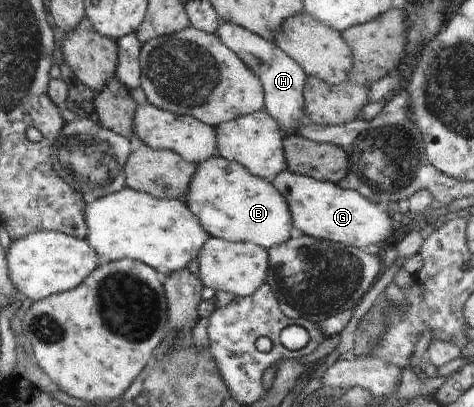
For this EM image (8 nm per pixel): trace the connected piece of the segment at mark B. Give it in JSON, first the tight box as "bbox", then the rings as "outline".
{"bbox":[183,155,292,249],"outline":[[[218,155],[200,162],[183,199],[209,236],[226,242],[252,243],[265,249],[290,238],[292,216],[284,196],[269,179],[250,174],[238,162],[224,160]]]}

